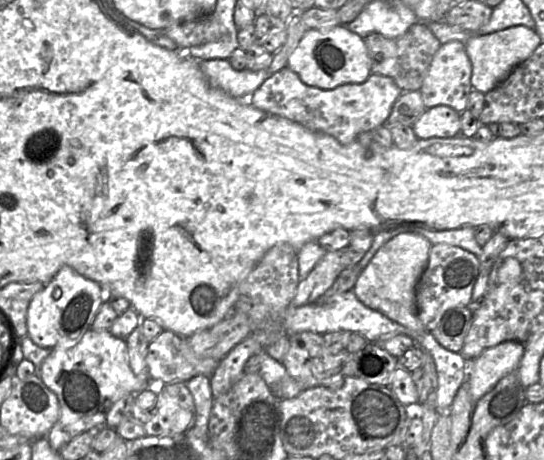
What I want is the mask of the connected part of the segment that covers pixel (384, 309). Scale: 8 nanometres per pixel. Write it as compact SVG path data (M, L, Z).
M403 232L396 235L376 252L360 272L352 291L365 306L420 336L424 335L428 331L417 315L416 289L426 268L431 246L430 241L417 233Z

